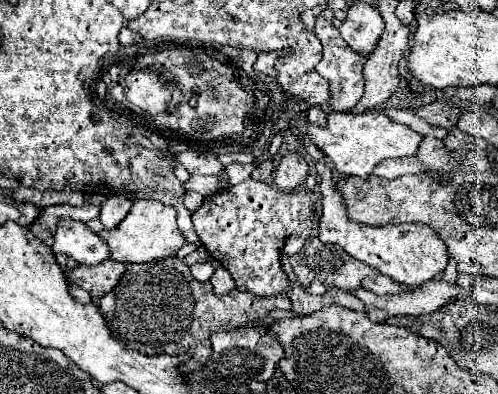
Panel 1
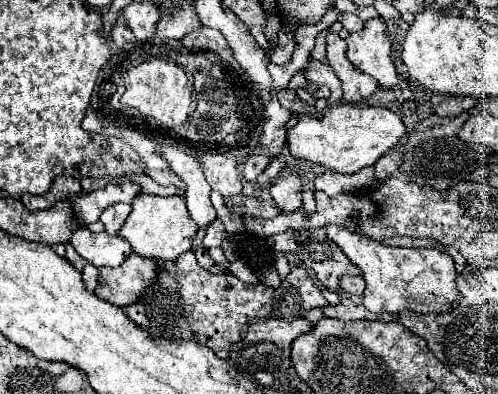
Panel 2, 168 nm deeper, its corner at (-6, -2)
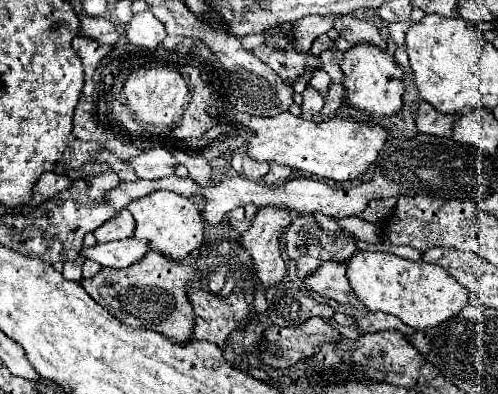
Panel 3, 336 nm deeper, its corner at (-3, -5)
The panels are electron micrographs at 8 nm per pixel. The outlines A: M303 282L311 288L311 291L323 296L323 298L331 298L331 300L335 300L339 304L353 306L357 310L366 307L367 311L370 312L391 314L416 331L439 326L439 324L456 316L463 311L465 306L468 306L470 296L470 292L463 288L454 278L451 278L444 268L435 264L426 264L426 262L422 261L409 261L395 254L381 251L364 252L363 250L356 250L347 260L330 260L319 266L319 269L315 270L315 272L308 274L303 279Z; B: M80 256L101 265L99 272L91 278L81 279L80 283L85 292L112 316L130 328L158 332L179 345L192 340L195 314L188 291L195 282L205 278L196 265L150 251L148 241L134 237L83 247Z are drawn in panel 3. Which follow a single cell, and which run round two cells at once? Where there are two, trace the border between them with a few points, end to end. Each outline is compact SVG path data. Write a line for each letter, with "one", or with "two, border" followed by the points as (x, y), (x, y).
A: two, border (347, 260), (345, 266), (346, 278), (354, 294), (364, 306)
B: two, border (149, 250), (141, 259), (127, 267), (102, 267)

